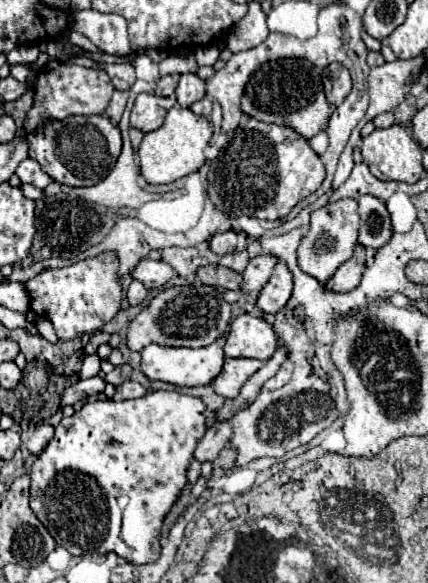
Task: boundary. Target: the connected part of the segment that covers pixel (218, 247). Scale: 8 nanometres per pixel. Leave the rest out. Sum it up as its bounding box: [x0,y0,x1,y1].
[210,230,236,254]

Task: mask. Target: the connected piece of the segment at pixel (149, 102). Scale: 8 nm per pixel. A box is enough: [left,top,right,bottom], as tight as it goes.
[130,94,176,132]

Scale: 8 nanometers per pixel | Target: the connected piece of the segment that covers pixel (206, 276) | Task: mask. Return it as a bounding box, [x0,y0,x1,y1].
[196,266,242,290]

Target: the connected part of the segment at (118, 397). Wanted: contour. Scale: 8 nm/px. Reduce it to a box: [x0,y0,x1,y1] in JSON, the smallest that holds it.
[112,380,146,402]

